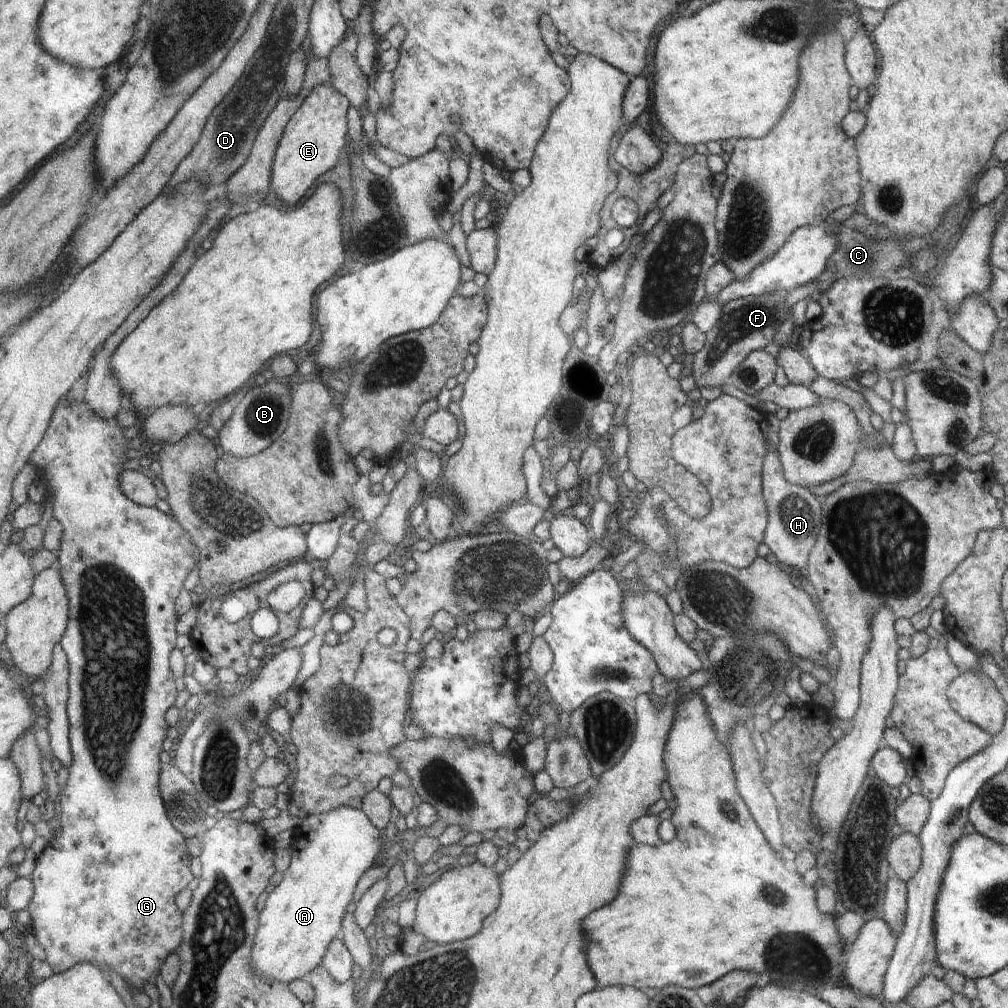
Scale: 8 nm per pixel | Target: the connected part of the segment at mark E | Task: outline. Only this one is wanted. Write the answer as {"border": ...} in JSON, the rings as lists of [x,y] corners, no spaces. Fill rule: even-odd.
{"border":[[[331,82],[319,84],[288,122],[271,166],[271,190],[286,206],[298,204],[314,180],[338,164],[338,150],[346,144],[346,97]]]}

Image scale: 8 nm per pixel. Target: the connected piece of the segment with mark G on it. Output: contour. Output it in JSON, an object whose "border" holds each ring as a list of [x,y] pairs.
{"border":[[[64,396],[58,404],[55,414],[51,419],[50,426],[43,436],[36,451],[32,454],[32,462],[36,465],[36,474],[49,489],[49,496],[54,496],[53,516],[60,522],[63,528],[60,548],[57,559],[61,564],[59,572],[62,574],[63,583],[66,585],[67,599],[70,601],[70,615],[67,622],[67,630],[59,645],[64,649],[69,664],[69,677],[67,687],[69,695],[67,698],[67,715],[69,718],[69,743],[73,761],[69,764],[69,778],[62,794],[60,814],[62,834],[60,837],[52,838],[44,848],[44,852],[36,860],[36,866],[31,874],[35,884],[35,896],[31,906],[26,910],[30,912],[33,933],[40,946],[45,950],[46,960],[53,967],[53,974],[58,974],[74,967],[79,962],[89,962],[104,971],[116,970],[131,985],[143,990],[144,980],[154,982],[154,974],[160,970],[160,964],[164,958],[178,950],[183,942],[182,938],[182,912],[176,908],[174,898],[176,894],[186,888],[192,880],[190,874],[191,856],[186,848],[186,838],[171,823],[166,814],[164,802],[160,798],[160,750],[162,742],[166,738],[166,724],[164,714],[170,710],[176,698],[176,684],[174,676],[170,672],[169,656],[176,644],[176,614],[174,614],[174,600],[178,598],[182,590],[182,582],[186,576],[198,567],[201,556],[198,556],[198,547],[190,538],[190,533],[178,524],[173,515],[167,515],[157,507],[145,507],[136,504],[123,493],[119,476],[124,469],[124,451],[128,448],[130,440],[124,438],[128,428],[123,428],[115,418],[100,418],[92,409],[83,402],[77,402]]]}

